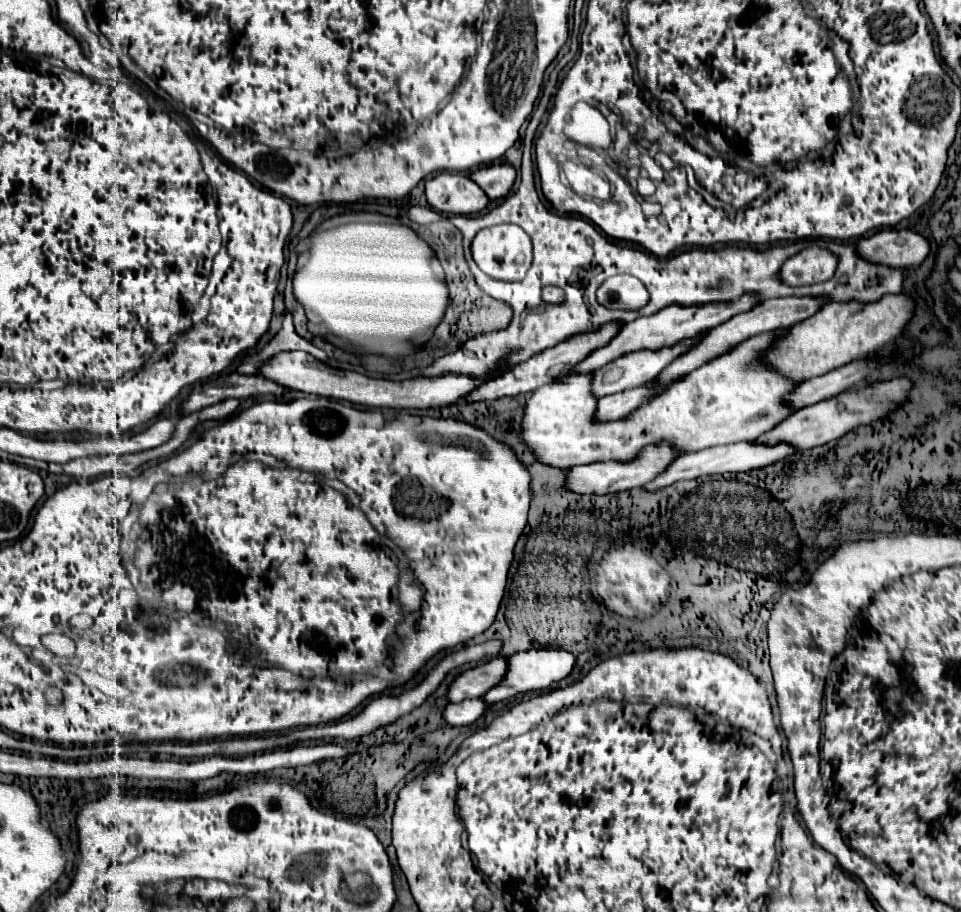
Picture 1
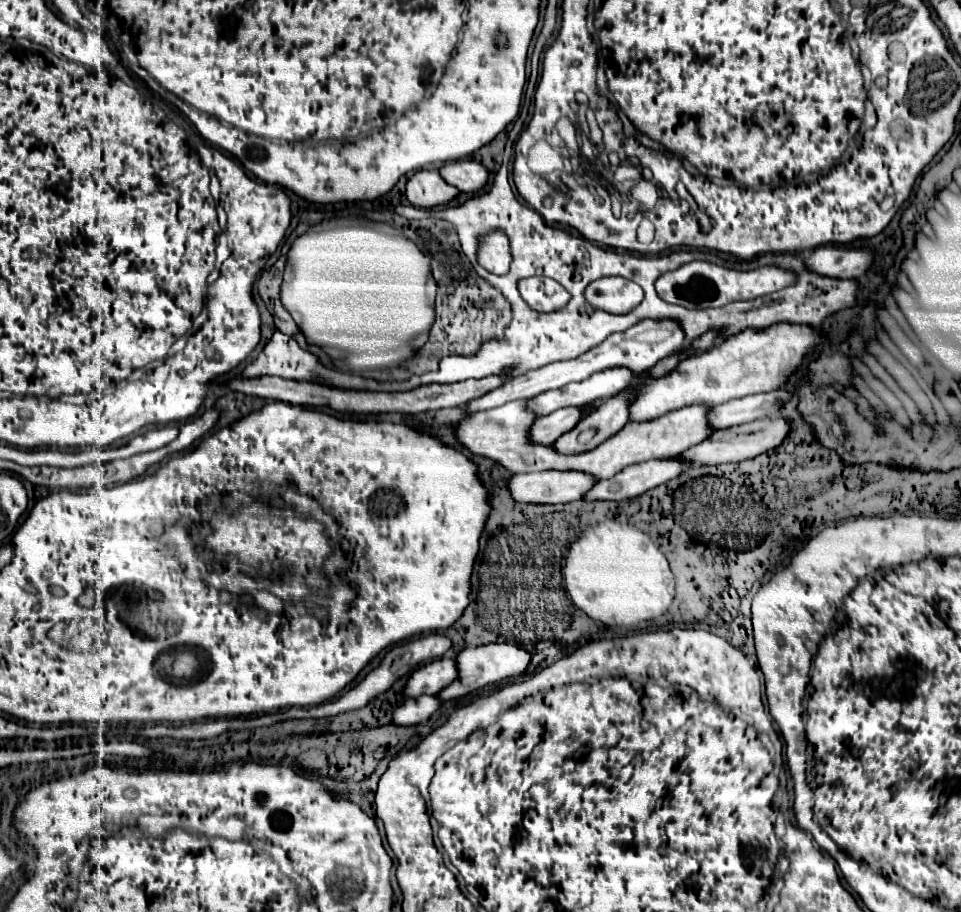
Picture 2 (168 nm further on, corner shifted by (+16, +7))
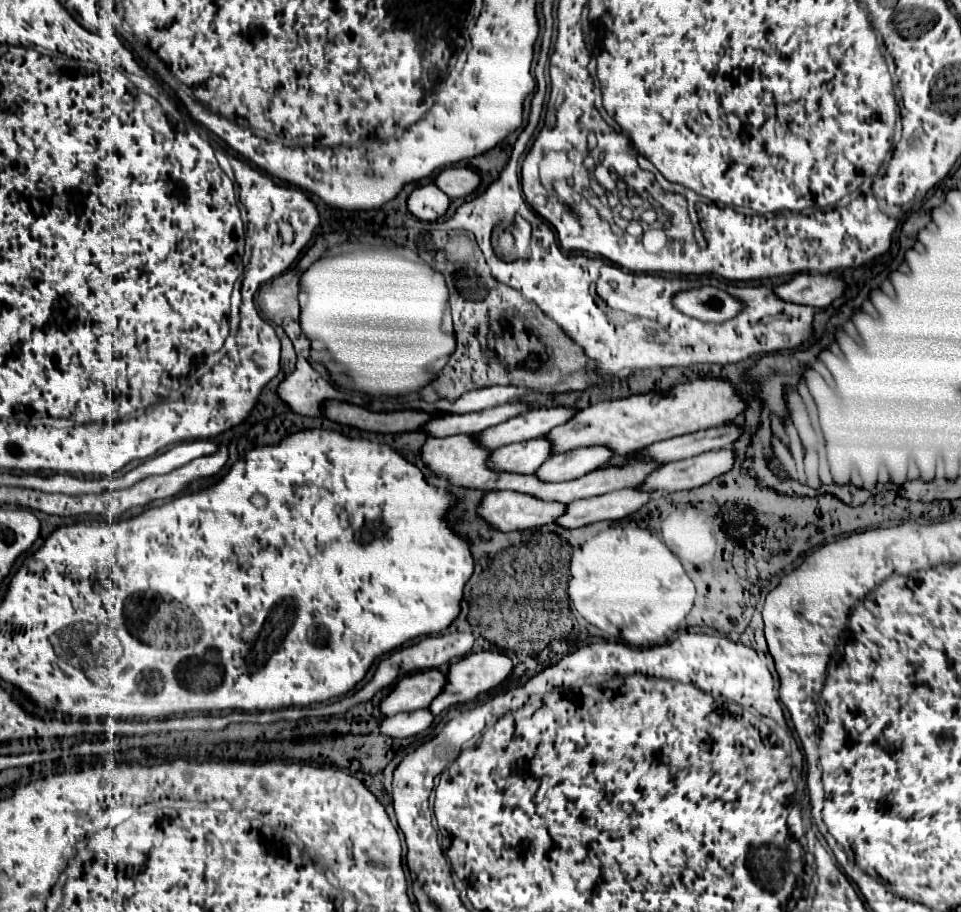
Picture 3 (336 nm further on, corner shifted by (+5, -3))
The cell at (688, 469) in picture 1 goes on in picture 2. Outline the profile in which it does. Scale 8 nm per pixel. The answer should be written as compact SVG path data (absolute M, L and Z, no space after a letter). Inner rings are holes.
M676 456L632 464L612 478L596 482L594 488L586 494L586 500L626 500L640 496L646 490L656 488L690 468L674 460Z

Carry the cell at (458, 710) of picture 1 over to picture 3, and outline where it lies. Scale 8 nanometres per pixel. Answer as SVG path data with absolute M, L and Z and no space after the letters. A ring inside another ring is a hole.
M415 710L415 712L401 712L391 718L383 718L379 724L379 734L391 738L409 738L427 730L433 722L429 710Z

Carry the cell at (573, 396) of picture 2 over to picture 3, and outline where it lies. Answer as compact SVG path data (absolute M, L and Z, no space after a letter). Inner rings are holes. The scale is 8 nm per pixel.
M551 408L551 410L527 410L503 424L491 426L473 438L487 450L497 450L513 442L525 442L547 434L551 428L565 424L575 414L573 408Z

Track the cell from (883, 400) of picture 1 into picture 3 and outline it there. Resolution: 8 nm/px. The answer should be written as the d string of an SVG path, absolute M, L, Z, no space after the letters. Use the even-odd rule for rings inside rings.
M711 450L687 460L655 468L637 488L641 492L679 492L699 488L731 470L733 450Z

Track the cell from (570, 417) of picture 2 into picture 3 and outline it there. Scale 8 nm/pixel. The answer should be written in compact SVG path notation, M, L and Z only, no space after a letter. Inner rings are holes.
M533 438L519 444L509 444L491 454L487 466L493 472L533 474L551 456L551 442L547 438Z

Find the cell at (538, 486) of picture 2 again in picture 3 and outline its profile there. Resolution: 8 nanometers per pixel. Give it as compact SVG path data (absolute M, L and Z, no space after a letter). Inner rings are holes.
M487 492L475 514L491 528L501 532L519 532L549 524L565 512L561 502L545 502L519 492Z

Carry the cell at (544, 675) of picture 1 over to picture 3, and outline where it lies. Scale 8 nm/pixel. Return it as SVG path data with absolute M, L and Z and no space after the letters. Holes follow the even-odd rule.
M473 652L473 654L459 658L457 662L449 664L447 688L443 688L443 692L431 702L429 712L433 716L439 716L443 710L447 710L453 704L469 702L469 700L477 698L481 692L487 692L487 690L499 686L511 674L511 670L513 670L513 662L505 654L499 654L499 652Z

